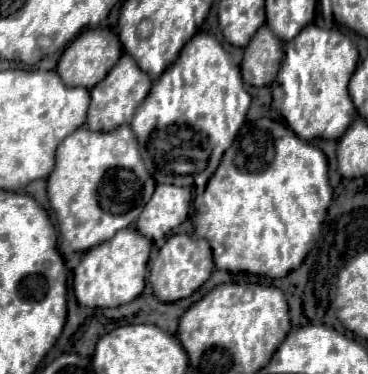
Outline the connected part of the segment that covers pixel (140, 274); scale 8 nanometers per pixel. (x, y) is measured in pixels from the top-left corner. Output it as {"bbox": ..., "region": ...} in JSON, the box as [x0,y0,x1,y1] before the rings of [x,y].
{"bbox":[73,228,151,308],"region":[[[123,228],[109,242],[85,252],[81,264],[75,268],[73,280],[73,290],[79,304],[87,308],[117,308],[133,302],[145,288],[149,252],[151,240],[147,240],[135,228]]]}

